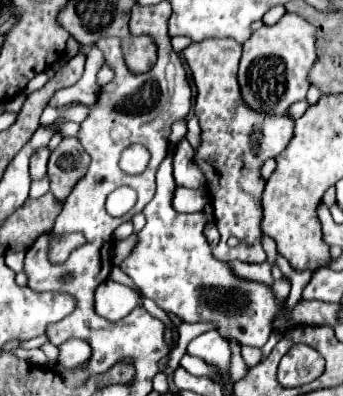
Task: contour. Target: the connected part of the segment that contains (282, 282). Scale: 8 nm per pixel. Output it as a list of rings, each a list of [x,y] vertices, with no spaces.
[[[282,277],[282,279],[274,281],[272,289],[274,289],[274,293],[276,293],[278,299],[286,299],[288,293],[290,293],[290,279],[288,277]]]

